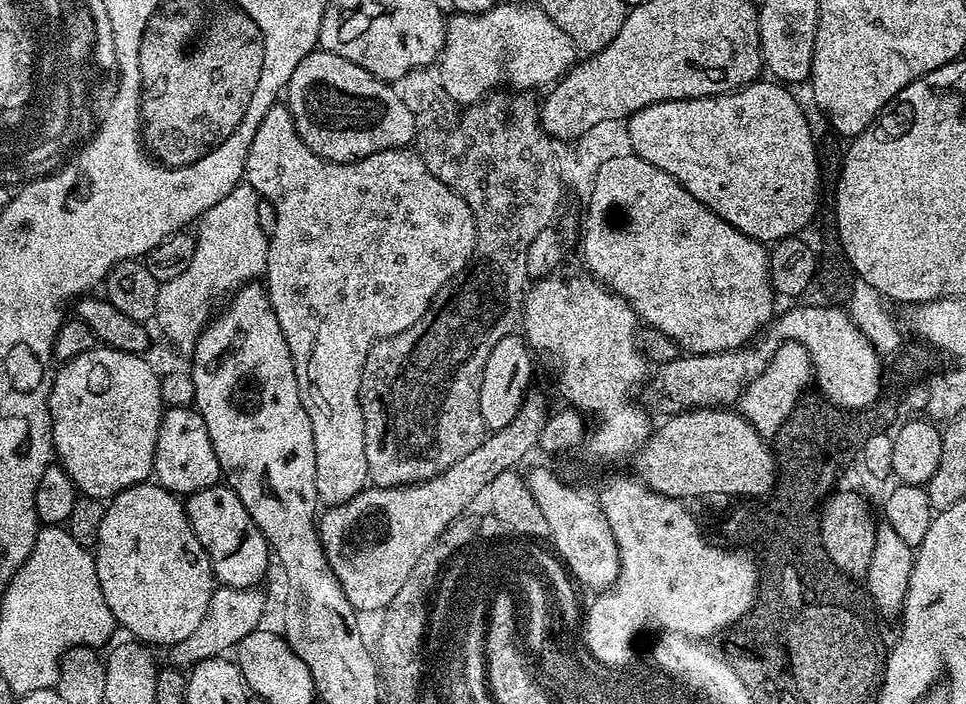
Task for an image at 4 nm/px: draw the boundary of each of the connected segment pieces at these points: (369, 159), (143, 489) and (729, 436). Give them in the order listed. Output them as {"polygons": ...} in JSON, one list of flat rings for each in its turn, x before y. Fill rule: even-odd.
{"polygons":[[[283,103,273,104,266,118,258,126,254,134,254,142,250,142,250,150,244,167,244,180,259,194,261,200,269,200,274,206,276,221,274,230,268,241,268,257,264,267,268,301,274,306,274,314,278,318,278,326,282,326,282,334,286,338,286,346,290,346,294,374,298,378,298,390,302,398,302,406,310,418,310,426,314,430,314,466,316,467,316,495,324,506,344,504,350,498,364,491,369,483,366,466,366,446,364,445,364,418,360,405,360,383,362,382,362,366,366,366,366,354,380,340,390,338,418,322,422,314,432,305,432,299,439,294,442,286,452,284,467,269,476,250,476,219,470,214,470,206,450,186,438,182,430,170,426,170,426,162,422,162,419,151,407,148,391,148,378,154,363,156,360,160,352,160,348,164,339,164,318,158,298,138,294,130,291,116,286,114]],[[145,482,130,486,126,490,122,490,118,495,113,496,111,500,107,501,104,517,101,520,101,525,98,526,94,541,94,555,96,558,98,586,102,586,102,598,106,598,106,606,110,606,110,614,115,618,117,625,121,629,125,628,132,635,129,637,135,638,139,643,149,646,177,644,186,638,190,638,190,634,194,634,198,622,202,622,202,618,206,618,206,610,210,606,212,593,218,587,218,581,216,575,212,573,210,558,206,554,206,550,202,550,202,542,198,542,198,534,194,534,194,530,188,521,188,515,184,513,181,497,177,496,175,492,167,492,162,485,155,482]],[[692,408,689,412,677,412,669,415,665,420,668,421,666,421,661,428,659,425,659,427,649,435,648,439,639,445,638,451,635,453,635,456,637,455,637,470,635,469,635,471,638,473,639,479,643,480,648,487,653,488,658,494,669,496,675,500,688,502,691,501,691,496,728,496,728,498,735,498,735,496,743,494,743,492,763,492,765,488,768,488,768,484,770,484,772,480,772,463,774,463,776,458,768,441,760,436,759,430,752,425,747,416,742,415,742,417,736,419,736,416,729,416,728,413,726,413,726,408,721,408,719,412,699,412,697,408]]]}

